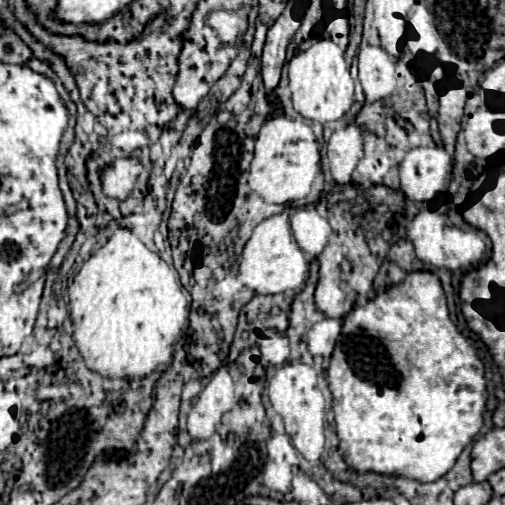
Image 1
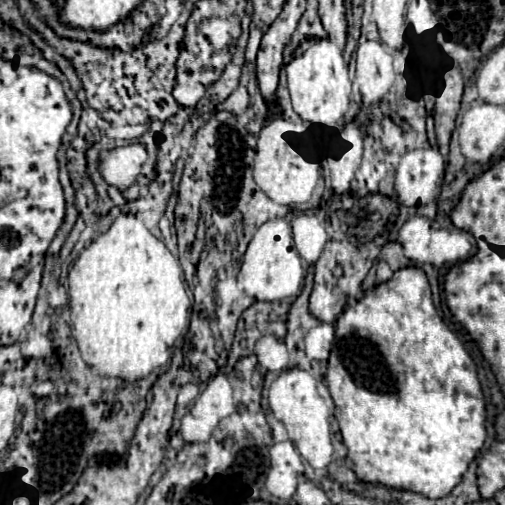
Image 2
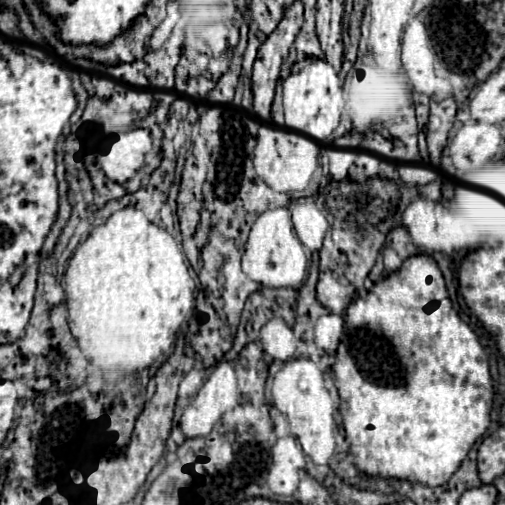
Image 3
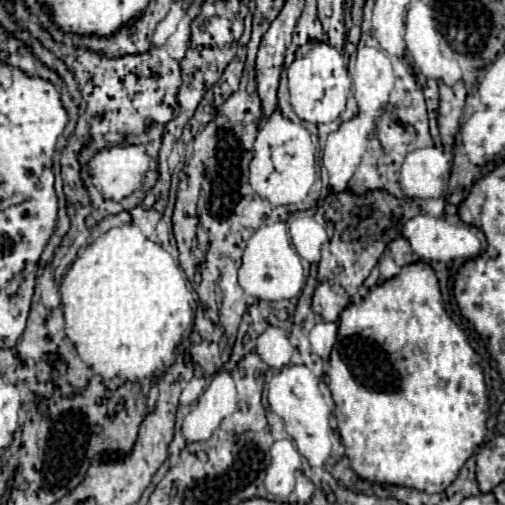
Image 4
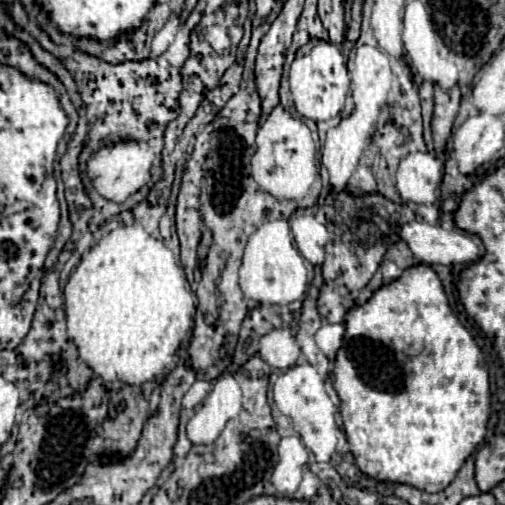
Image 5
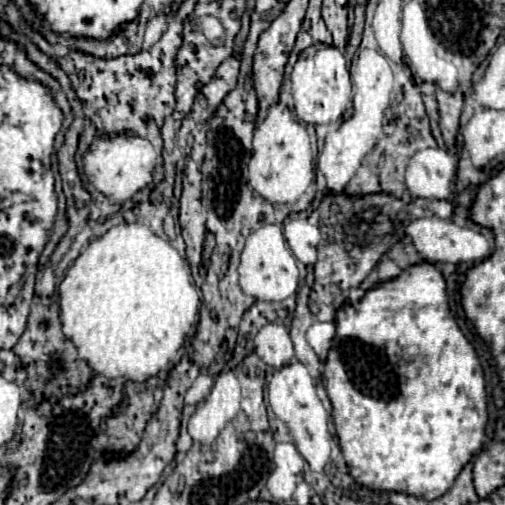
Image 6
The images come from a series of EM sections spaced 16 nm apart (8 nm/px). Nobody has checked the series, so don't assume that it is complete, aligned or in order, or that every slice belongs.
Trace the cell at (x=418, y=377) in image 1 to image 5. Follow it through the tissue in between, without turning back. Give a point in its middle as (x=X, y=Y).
(x=414, y=399)

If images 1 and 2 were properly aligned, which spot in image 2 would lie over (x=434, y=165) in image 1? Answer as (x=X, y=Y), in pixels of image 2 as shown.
(x=426, y=170)

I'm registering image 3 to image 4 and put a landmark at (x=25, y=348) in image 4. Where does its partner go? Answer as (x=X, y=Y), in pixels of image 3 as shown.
(x=27, y=343)

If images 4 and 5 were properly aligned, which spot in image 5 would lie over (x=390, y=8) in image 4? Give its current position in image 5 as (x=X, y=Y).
(x=388, y=6)

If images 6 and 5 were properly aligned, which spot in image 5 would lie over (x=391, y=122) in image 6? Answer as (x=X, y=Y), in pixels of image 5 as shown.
(x=388, y=121)

